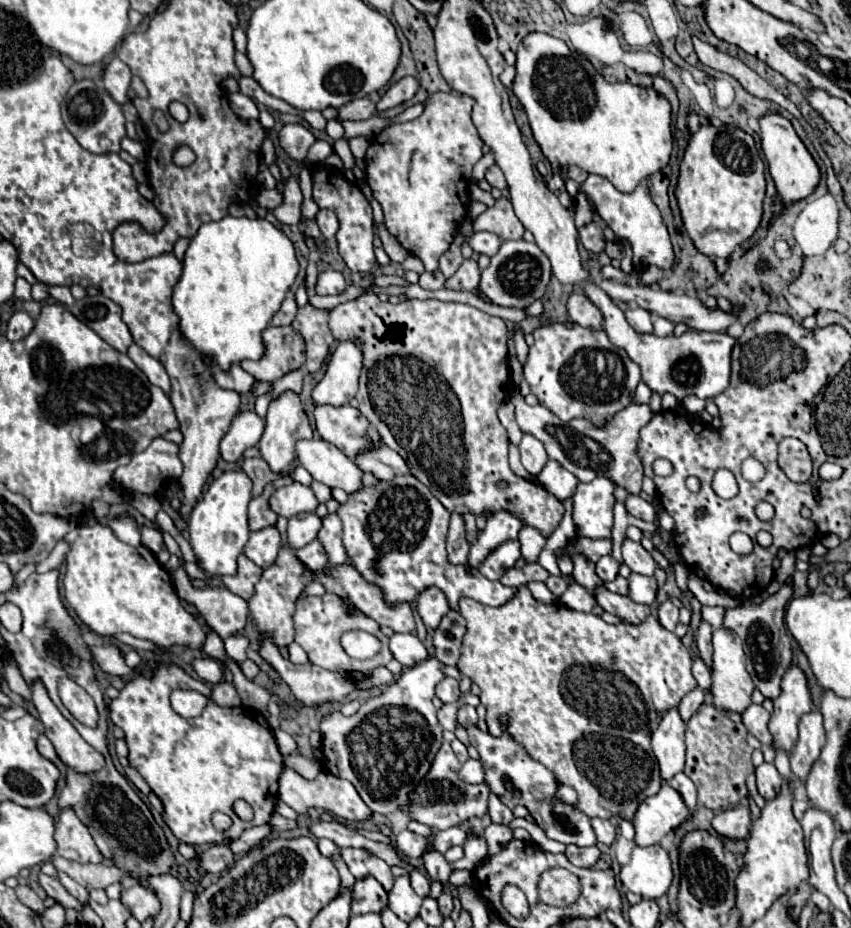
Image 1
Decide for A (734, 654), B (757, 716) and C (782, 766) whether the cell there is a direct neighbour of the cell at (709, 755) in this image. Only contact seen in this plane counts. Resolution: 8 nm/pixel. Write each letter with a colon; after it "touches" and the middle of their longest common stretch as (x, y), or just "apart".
A: touches (714, 705)
B: touches (744, 727)
C: apart

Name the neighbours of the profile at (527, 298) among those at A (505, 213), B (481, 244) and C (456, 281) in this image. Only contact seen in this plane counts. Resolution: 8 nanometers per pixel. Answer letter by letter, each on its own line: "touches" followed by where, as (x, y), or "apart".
A: touches (512, 239)
B: touches (498, 250)
C: touches (480, 278)

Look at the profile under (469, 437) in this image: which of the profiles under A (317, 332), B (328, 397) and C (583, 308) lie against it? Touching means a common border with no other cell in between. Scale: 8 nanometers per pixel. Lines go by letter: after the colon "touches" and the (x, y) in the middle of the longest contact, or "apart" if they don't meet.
A: touches (330, 328)
B: touches (361, 361)
C: apart

